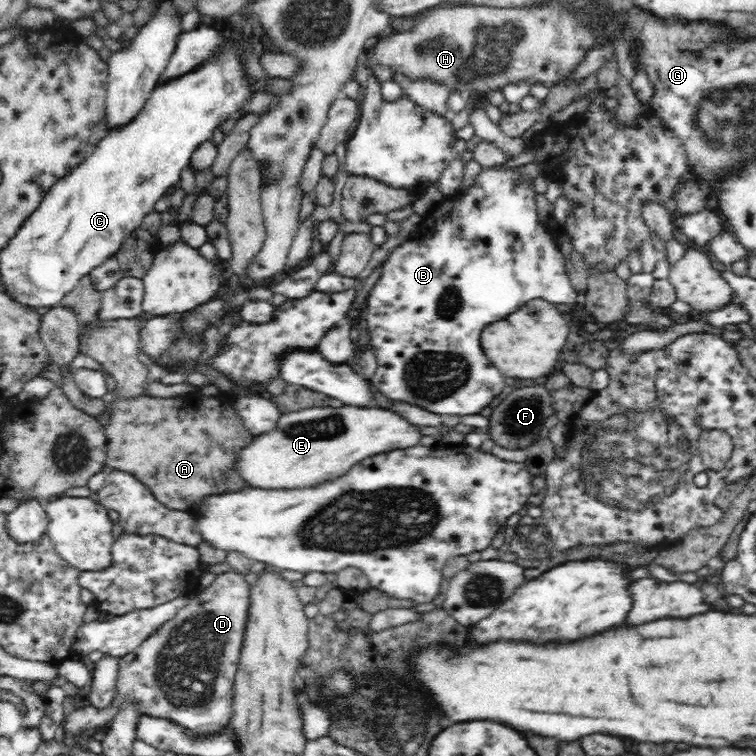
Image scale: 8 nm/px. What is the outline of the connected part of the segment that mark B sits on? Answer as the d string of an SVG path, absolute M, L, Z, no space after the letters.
M495 167L483 169L480 176L476 178L476 184L462 194L452 198L446 198L440 202L419 224L417 232L405 242L396 247L385 260L380 278L376 286L370 290L364 310L364 320L370 335L370 344L377 358L377 369L374 376L370 379L376 388L390 400L402 402L402 404L412 404L420 406L428 412L436 414L450 414L450 416L466 416L466 414L478 414L482 408L491 406L492 400L502 392L504 376L496 366L492 366L480 346L480 336L486 326L492 322L504 320L508 314L520 310L526 302L530 300L542 299L549 303L574 305L577 297L577 290L572 286L566 274L565 261L556 241L556 233L551 233L542 223L537 215L535 198L536 192L532 182L522 179L522 176L512 167Z

